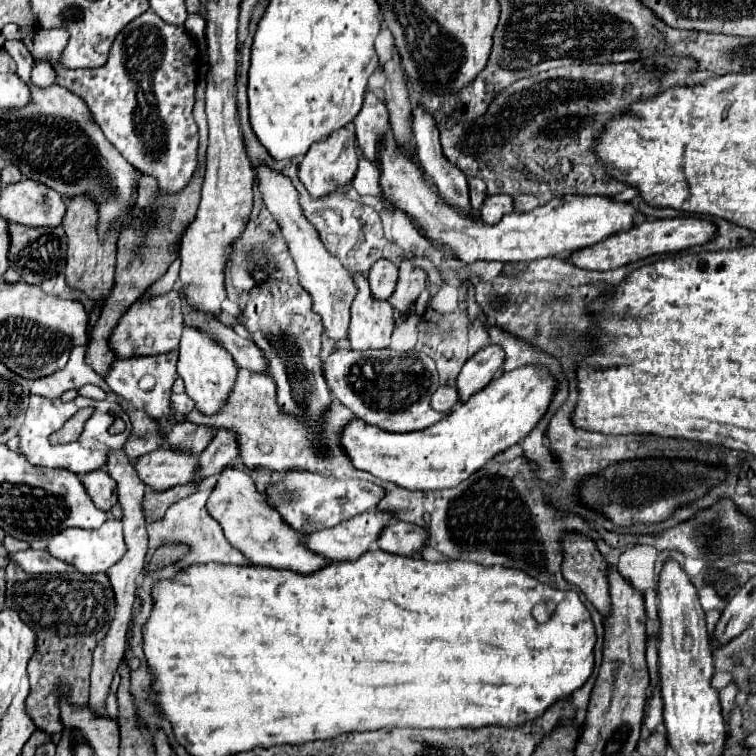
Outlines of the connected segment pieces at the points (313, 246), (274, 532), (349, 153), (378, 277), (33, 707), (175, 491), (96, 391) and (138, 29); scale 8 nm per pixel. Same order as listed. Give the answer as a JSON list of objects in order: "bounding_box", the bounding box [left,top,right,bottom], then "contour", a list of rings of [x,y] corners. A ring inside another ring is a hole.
[{"bounding_box":[259,165,357,345],"contour":[[[261,165],[259,167],[259,187],[261,187],[261,195],[265,199],[265,207],[273,213],[273,217],[279,221],[281,229],[283,229],[283,237],[287,239],[289,251],[297,263],[297,271],[299,271],[299,283],[303,285],[303,289],[311,295],[313,299],[313,311],[321,315],[323,321],[323,333],[335,341],[335,345],[347,337],[349,331],[349,307],[357,295],[357,287],[353,283],[353,275],[339,263],[337,257],[333,257],[321,243],[317,231],[313,225],[309,225],[309,221],[305,219],[305,215],[301,215],[301,207],[299,207],[299,195],[295,191],[295,187],[291,185],[291,181],[281,175],[271,171],[269,167]]]},{"bounding_box":[207,463,327,573],"contour":[[[229,463],[219,473],[217,485],[207,499],[207,511],[221,525],[225,539],[233,547],[237,547],[253,565],[309,573],[315,571],[315,567],[323,567],[327,563],[327,559],[321,559],[319,555],[309,555],[309,551],[305,551],[305,547],[297,543],[297,539],[301,539],[301,533],[281,523],[279,515],[271,511],[269,505],[265,505],[265,497],[255,489],[253,479],[245,471],[233,467],[233,463]]]},{"bounding_box":[299,127,357,197],"contour":[[[345,127],[341,131],[337,131],[333,137],[325,139],[321,143],[315,143],[299,163],[299,179],[313,197],[325,197],[345,185],[349,185],[353,181],[355,173],[357,173],[355,135]]]},{"bounding_box":[367,259,397,301],"contour":[[[381,259],[381,261],[373,263],[373,267],[369,269],[367,281],[369,281],[369,287],[371,287],[373,299],[377,299],[377,301],[389,299],[395,283],[397,283],[397,267],[391,261]]]},{"bounding_box":[7,565,113,735],"contour":[[[7,565],[7,607],[17,611],[23,623],[33,627],[37,637],[33,659],[29,661],[31,693],[27,697],[27,711],[39,731],[55,735],[61,731],[59,721],[59,693],[65,693],[71,703],[85,705],[89,699],[91,653],[113,619],[113,589],[105,573],[57,573],[57,575],[29,575],[17,565]]]},{"bounding_box":[143,485,199,523],"contour":[[[177,485],[165,493],[155,493],[155,491],[147,491],[145,497],[143,497],[143,515],[145,515],[145,521],[151,523],[151,521],[157,521],[165,515],[165,511],[169,509],[169,505],[173,505],[175,501],[187,497],[189,493],[197,491],[199,485]]]},{"bounding_box":[77,385,107,401],"contour":[[[83,385],[83,387],[77,389],[77,393],[79,393],[79,395],[85,395],[85,397],[91,397],[91,399],[97,399],[97,401],[107,399],[107,393],[101,391],[101,389],[95,387],[95,385]]]},{"bounding_box":[21,11,199,193],"contour":[[[145,11],[127,27],[121,29],[121,33],[115,37],[109,59],[105,65],[97,69],[65,69],[59,65],[60,58],[68,42],[69,33],[63,27],[57,29],[35,29],[27,27],[21,29],[24,33],[23,43],[27,45],[29,53],[35,59],[47,59],[55,73],[57,73],[57,85],[69,89],[71,93],[79,95],[85,105],[91,111],[93,121],[101,127],[105,137],[125,155],[125,159],[139,171],[149,171],[159,183],[161,191],[173,193],[181,191],[185,183],[191,179],[195,167],[197,167],[197,147],[199,147],[199,133],[197,123],[193,119],[193,103],[195,103],[195,81],[197,81],[197,45],[191,39],[191,35],[185,31],[185,27],[169,25],[163,19],[159,19],[153,11]]]}]

